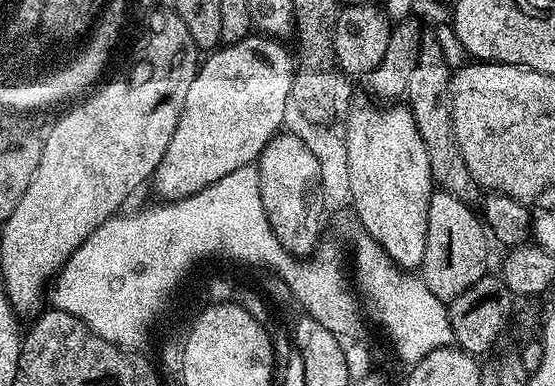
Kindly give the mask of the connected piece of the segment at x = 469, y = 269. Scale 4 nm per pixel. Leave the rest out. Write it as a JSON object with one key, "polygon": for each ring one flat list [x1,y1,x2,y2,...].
{"polygon":[[443,190,433,191,430,198,430,210,426,218,426,250,418,269,419,279,440,300,450,302,462,294,462,290,470,290,474,282,478,282,489,271,488,268,488,244,490,236,486,231,486,225,479,215,471,212,469,205,463,200,454,198,454,194]]}

